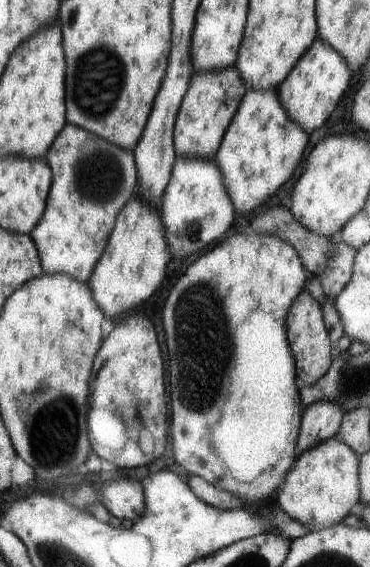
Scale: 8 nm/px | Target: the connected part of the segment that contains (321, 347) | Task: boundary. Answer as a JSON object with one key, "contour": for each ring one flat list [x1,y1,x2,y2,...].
{"contour":[[301,291,287,312,286,333,296,361,298,387,307,387,317,383,327,373,333,363,335,350,325,327,322,307,308,291]]}

